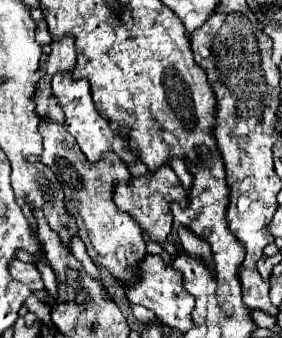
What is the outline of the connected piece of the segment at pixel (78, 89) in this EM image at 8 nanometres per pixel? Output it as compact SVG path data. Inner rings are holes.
M71 73L67 75L55 75L53 77L53 97L57 99L57 103L61 105L63 113L65 113L65 127L67 131L75 137L77 145L81 147L81 151L85 153L85 157L91 161L91 163L97 163L105 153L115 153L119 155L119 159L131 167L133 165L133 153L129 153L127 145L125 143L113 143L115 141L115 135L113 135L113 129L109 129L109 123L97 113L93 101L91 101L91 87L85 79L71 79Z

